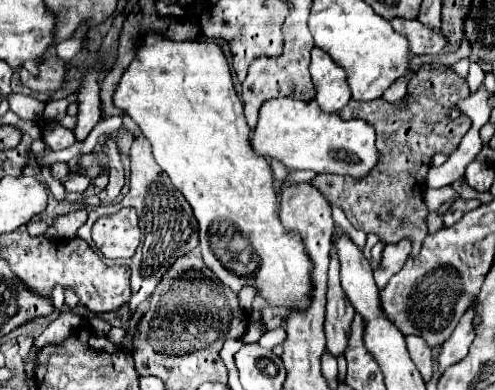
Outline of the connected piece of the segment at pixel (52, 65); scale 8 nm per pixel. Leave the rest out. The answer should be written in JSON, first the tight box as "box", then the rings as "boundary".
{"box":[20,53,66,91],"boundary":[[[56,53],[48,55],[48,59],[40,67],[40,75],[32,77],[28,71],[20,69],[20,81],[32,91],[58,91],[66,83],[64,61],[56,57]]]}

